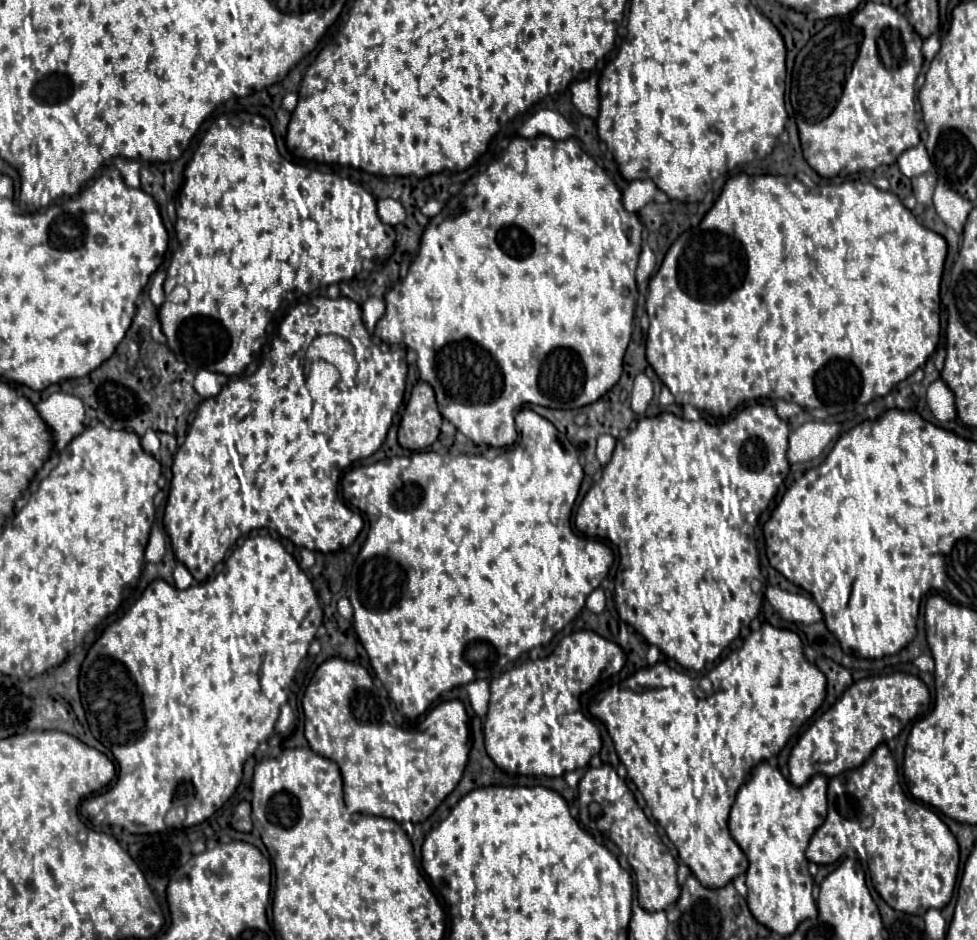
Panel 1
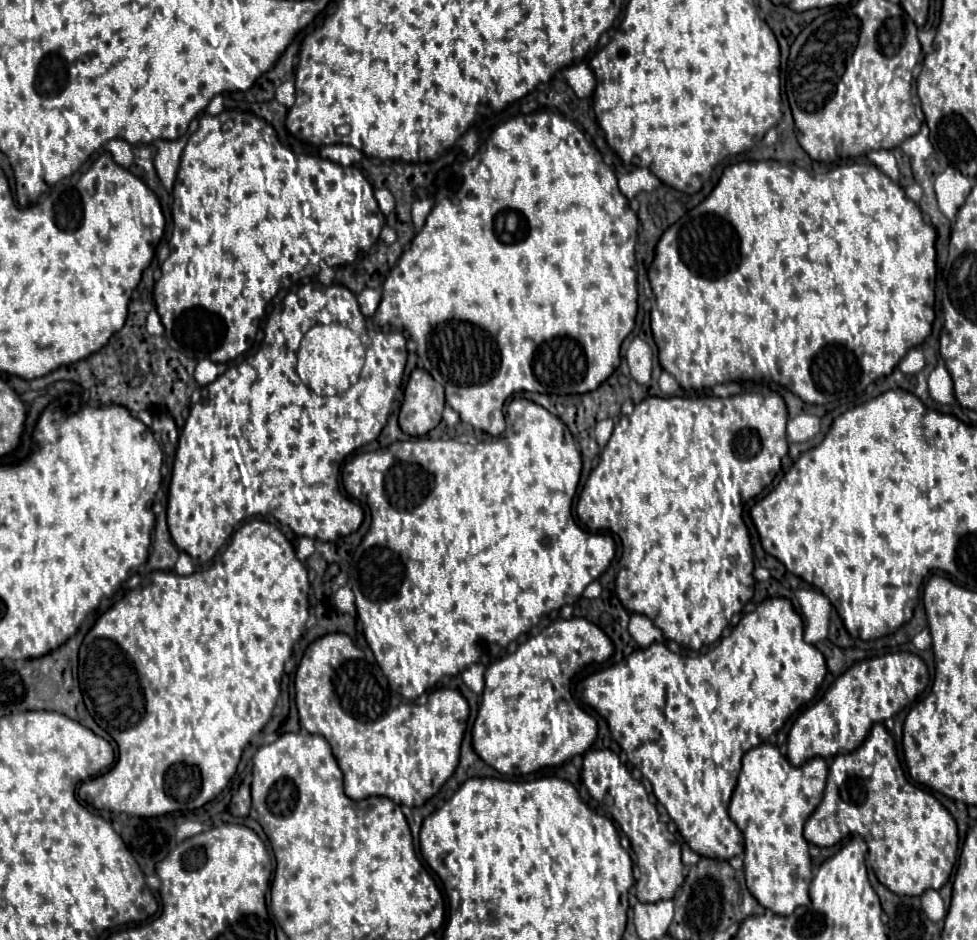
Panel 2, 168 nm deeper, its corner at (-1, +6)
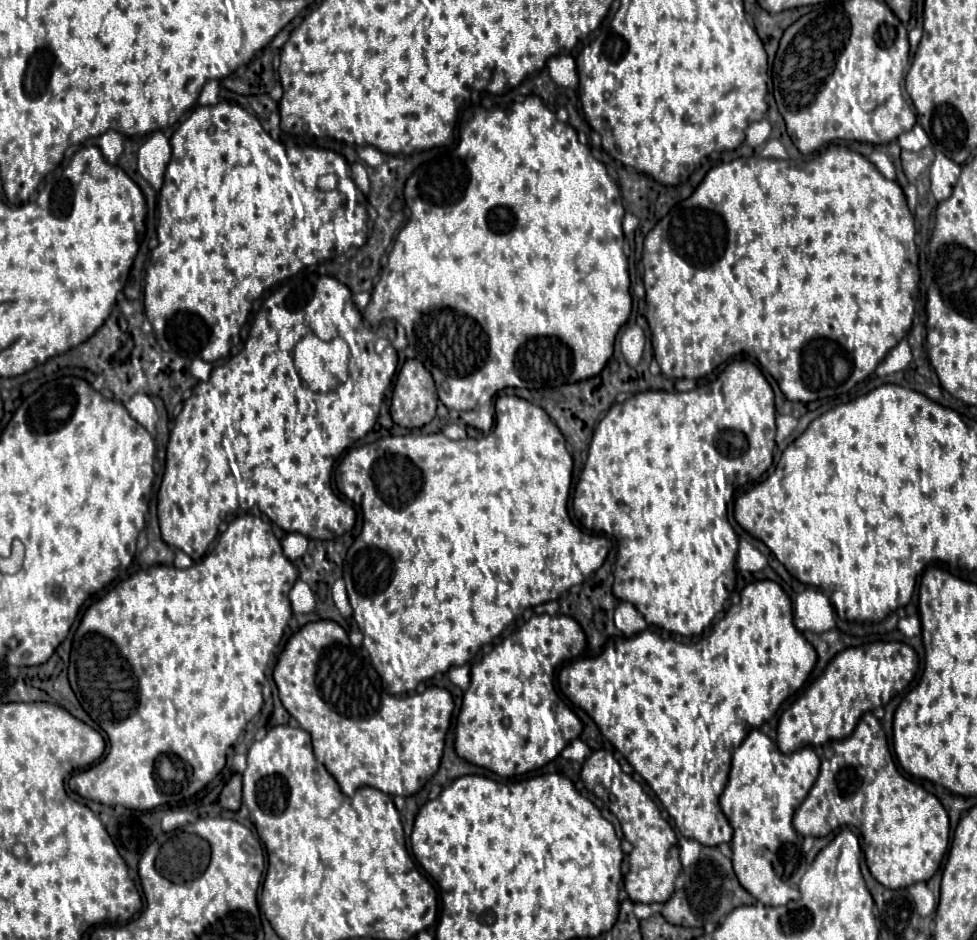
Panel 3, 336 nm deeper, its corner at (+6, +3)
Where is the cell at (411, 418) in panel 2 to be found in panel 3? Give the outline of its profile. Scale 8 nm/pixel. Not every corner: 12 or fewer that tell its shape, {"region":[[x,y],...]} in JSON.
{"region":[[406,361],[390,415],[406,429],[428,425],[438,395],[420,361]]}

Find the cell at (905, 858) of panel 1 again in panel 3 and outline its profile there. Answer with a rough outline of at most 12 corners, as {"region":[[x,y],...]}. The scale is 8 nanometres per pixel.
{"region":[[872,713],[822,749],[794,829],[864,833],[872,877],[926,883],[942,803],[894,765]]}

